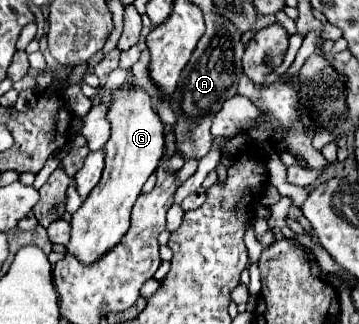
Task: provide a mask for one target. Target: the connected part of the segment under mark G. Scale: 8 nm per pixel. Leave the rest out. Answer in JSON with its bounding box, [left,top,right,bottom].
[67,83,165,263]

